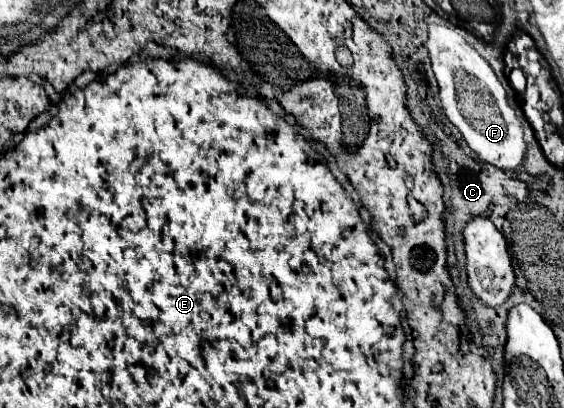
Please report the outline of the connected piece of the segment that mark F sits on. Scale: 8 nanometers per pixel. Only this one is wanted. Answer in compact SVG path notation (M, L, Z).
M429 25L429 57L441 89L441 103L449 121L463 133L467 145L499 169L515 169L525 155L523 129L515 111L507 103L507 93L493 73L491 65L465 41L455 27Z

